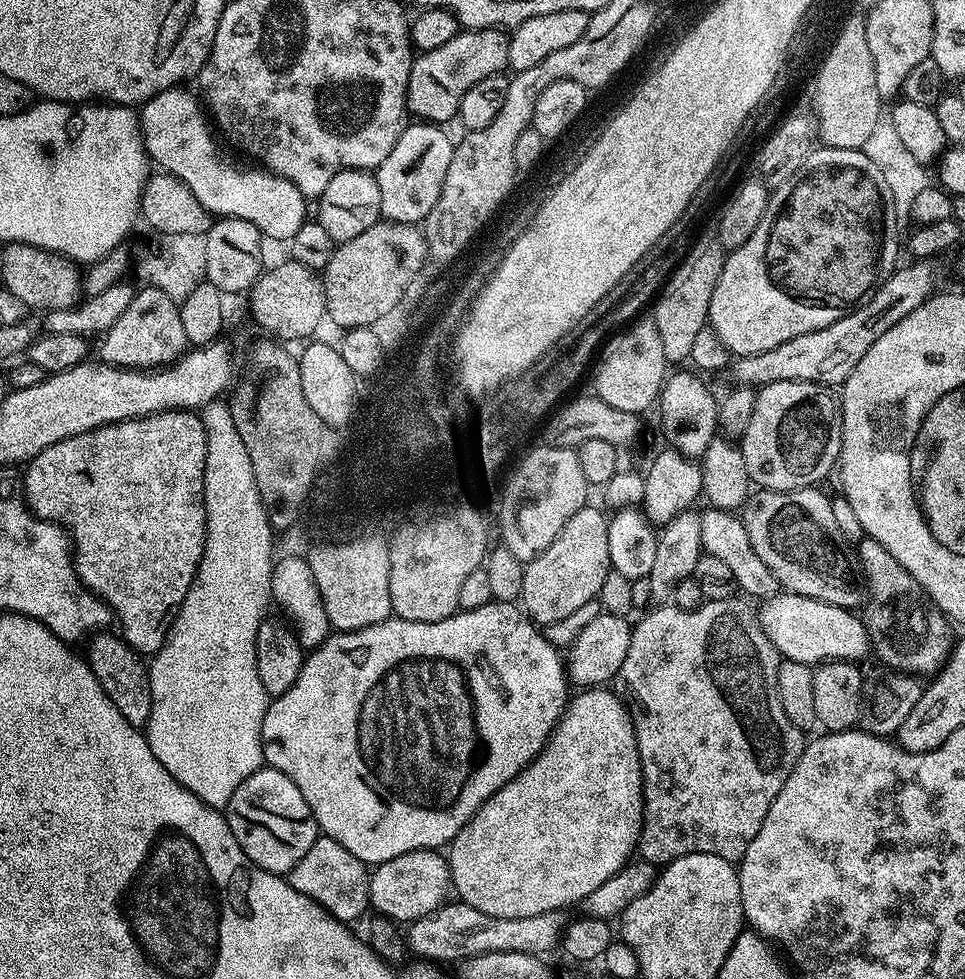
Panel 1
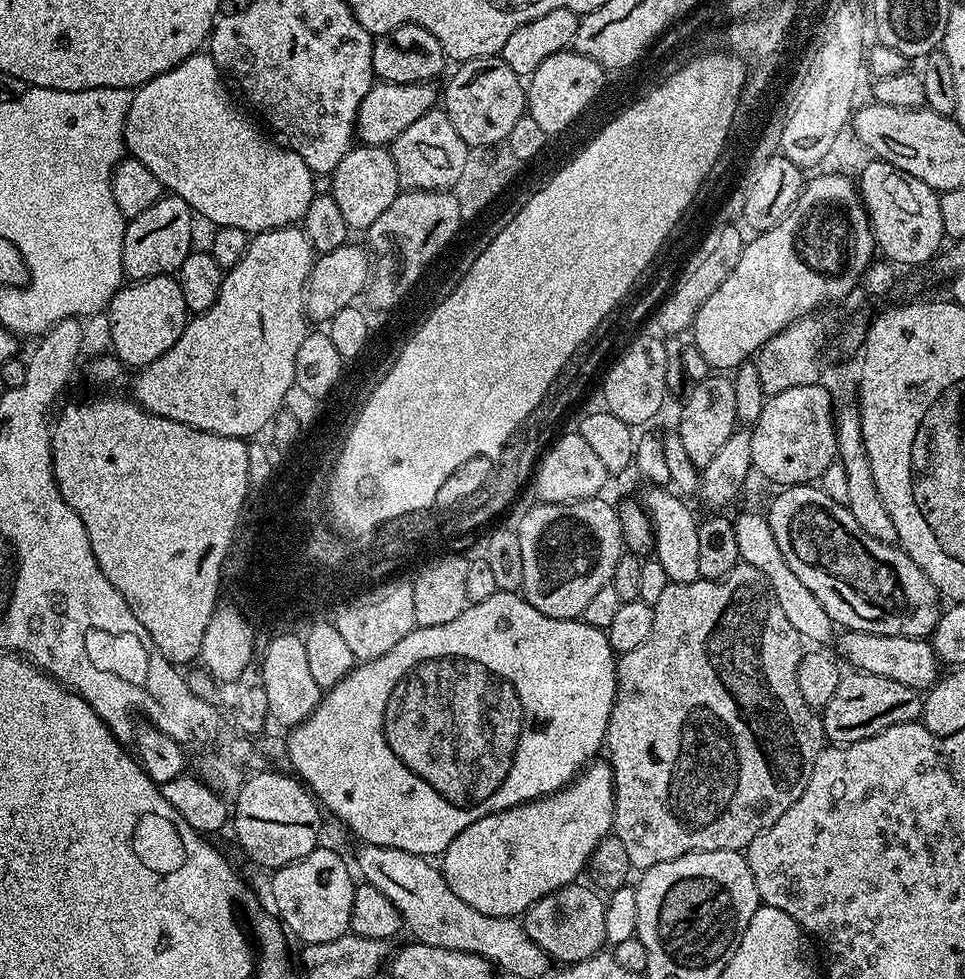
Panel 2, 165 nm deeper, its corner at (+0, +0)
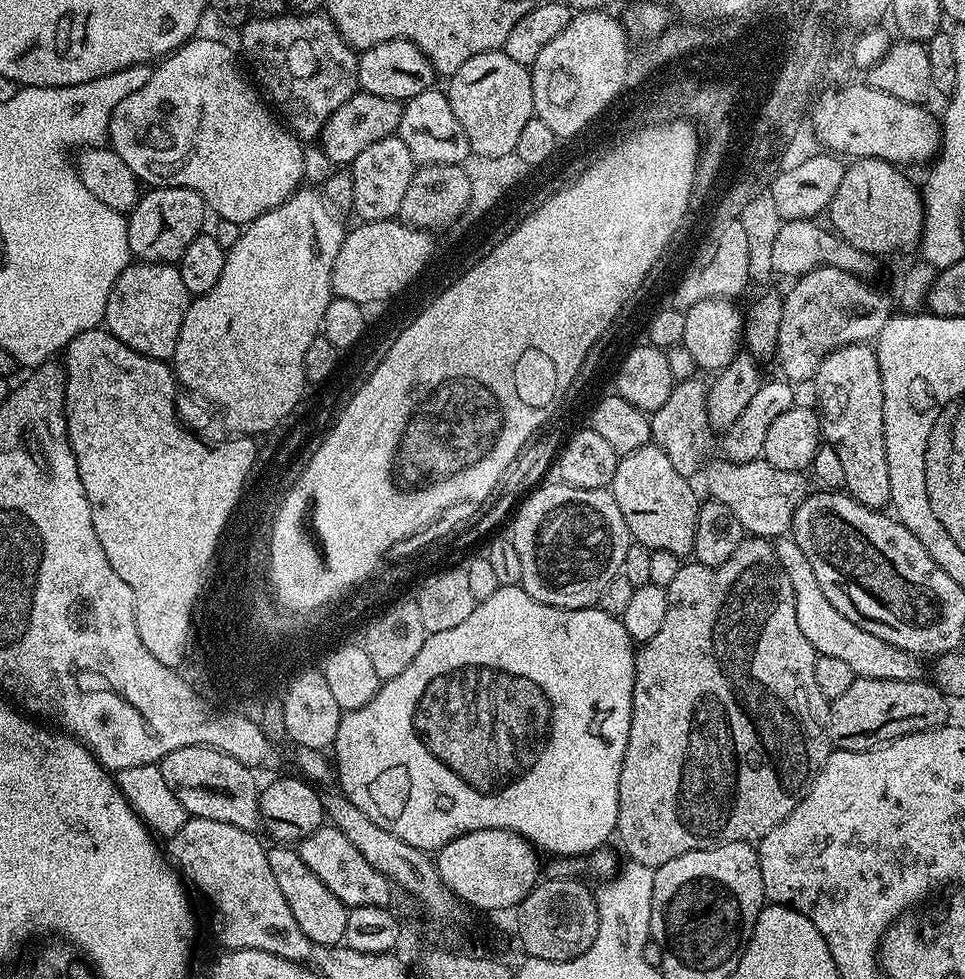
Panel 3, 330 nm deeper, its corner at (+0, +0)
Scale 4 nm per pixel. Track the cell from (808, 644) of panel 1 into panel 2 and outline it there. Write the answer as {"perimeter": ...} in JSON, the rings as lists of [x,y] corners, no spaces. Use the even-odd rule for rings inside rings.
{"perimeter":[[[847,630],[841,631],[839,636],[839,655],[845,661],[848,659],[853,669],[878,674],[882,678],[894,678],[894,682],[902,682],[902,686],[917,690],[931,688],[942,675],[941,662],[927,639],[919,636],[883,636]]]}

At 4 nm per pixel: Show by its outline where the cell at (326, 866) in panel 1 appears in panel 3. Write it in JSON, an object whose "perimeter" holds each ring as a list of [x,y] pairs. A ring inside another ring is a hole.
{"perimeter":[[[272,846],[268,848],[268,861],[274,879],[282,890],[282,898],[286,906],[290,906],[290,914],[294,914],[294,922],[302,926],[302,934],[306,934],[306,938],[315,944],[341,943],[346,934],[348,909],[341,900],[334,898],[334,894],[330,894],[330,890],[326,890],[326,886],[322,886],[318,874],[302,862],[299,851],[292,846]]]}

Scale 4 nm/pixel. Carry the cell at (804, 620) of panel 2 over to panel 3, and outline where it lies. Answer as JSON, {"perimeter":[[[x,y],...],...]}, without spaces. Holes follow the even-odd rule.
{"perimeter":[[[791,535],[775,537],[774,547],[786,578],[790,578],[790,586],[794,586],[794,610],[798,610],[798,627],[802,634],[806,634],[806,642],[810,642],[819,655],[850,662],[850,670],[854,670],[854,674],[862,680],[910,682],[925,675],[925,665],[924,668],[920,665],[921,657],[917,653],[896,648],[890,642],[882,642],[882,638],[870,634],[870,630],[862,630],[862,626],[854,626],[846,614],[838,614],[838,610],[834,610],[826,594],[822,594],[822,586],[818,586],[818,578],[806,554],[802,554],[798,542],[794,542]]]}

